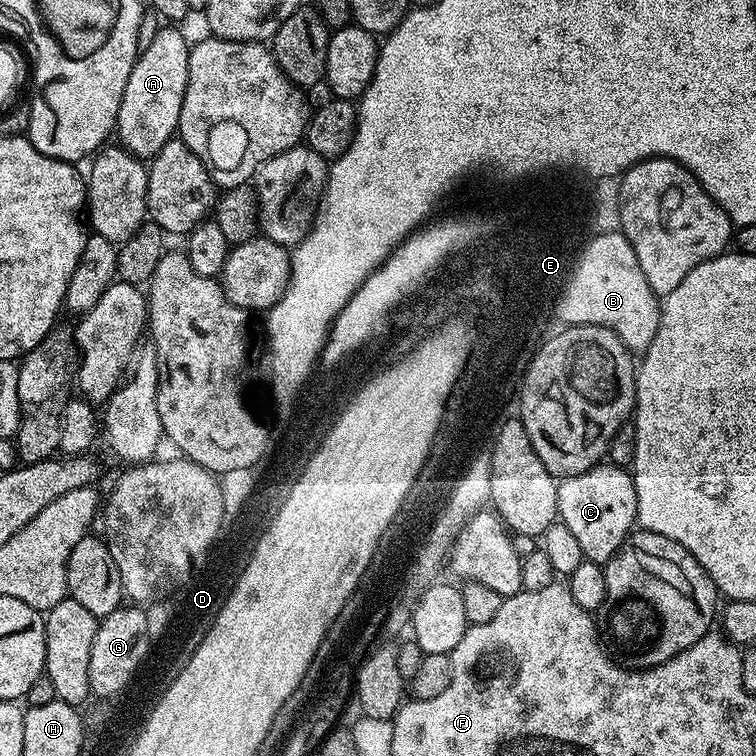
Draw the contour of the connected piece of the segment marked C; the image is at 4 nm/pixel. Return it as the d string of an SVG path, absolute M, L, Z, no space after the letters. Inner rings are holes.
M601 462L577 476L563 477L556 489L559 523L570 526L578 546L582 546L585 560L593 560L601 566L607 564L638 524L638 502L631 471L617 468L611 462Z

